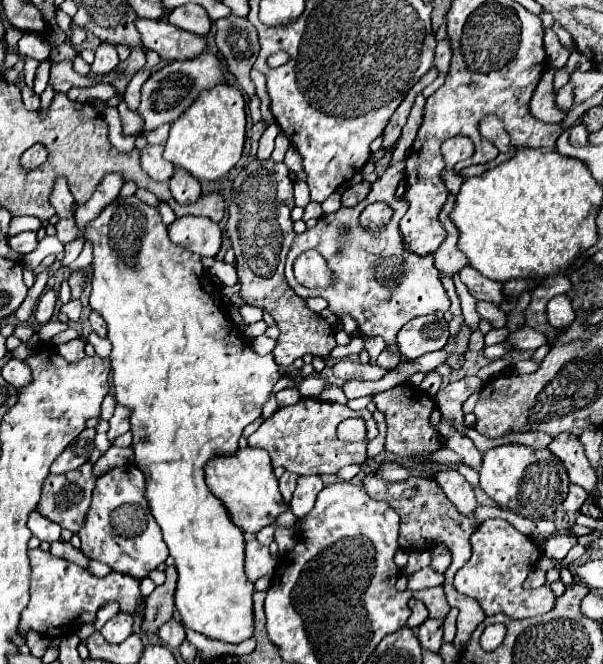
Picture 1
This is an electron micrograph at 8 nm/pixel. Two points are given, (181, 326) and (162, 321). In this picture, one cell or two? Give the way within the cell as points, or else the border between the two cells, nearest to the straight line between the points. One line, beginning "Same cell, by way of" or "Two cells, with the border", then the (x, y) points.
Same cell, by way of (172, 319)

